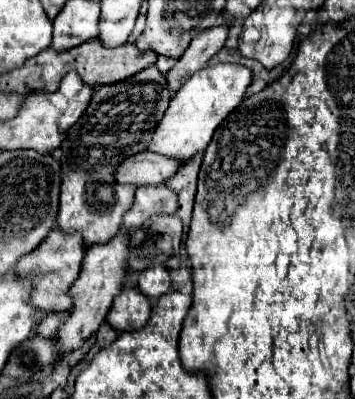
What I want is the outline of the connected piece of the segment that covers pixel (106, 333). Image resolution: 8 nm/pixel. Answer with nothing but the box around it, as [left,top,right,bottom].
[96,321,118,347]

